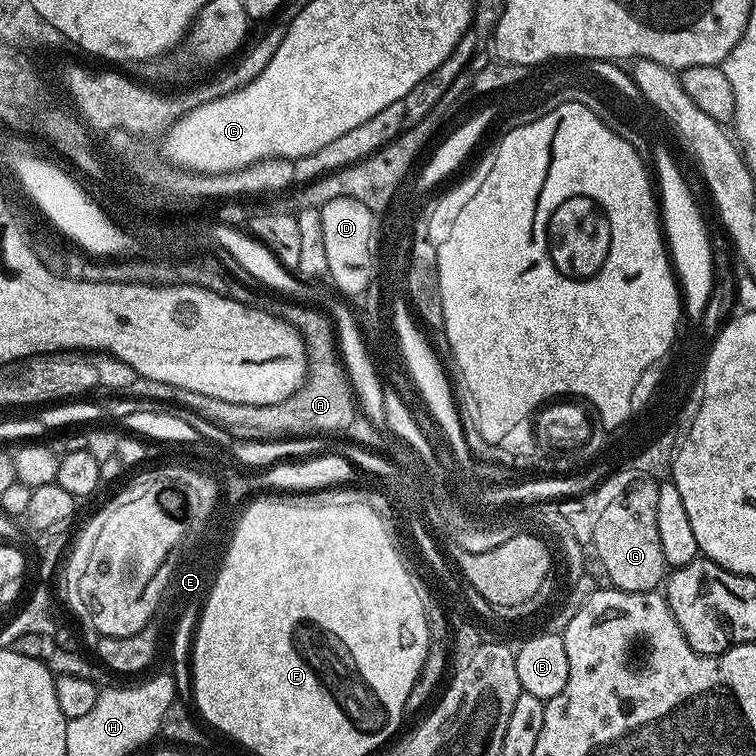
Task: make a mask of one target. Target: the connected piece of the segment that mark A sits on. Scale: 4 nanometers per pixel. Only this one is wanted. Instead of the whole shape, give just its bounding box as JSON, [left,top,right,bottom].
[256,302,358,441]

